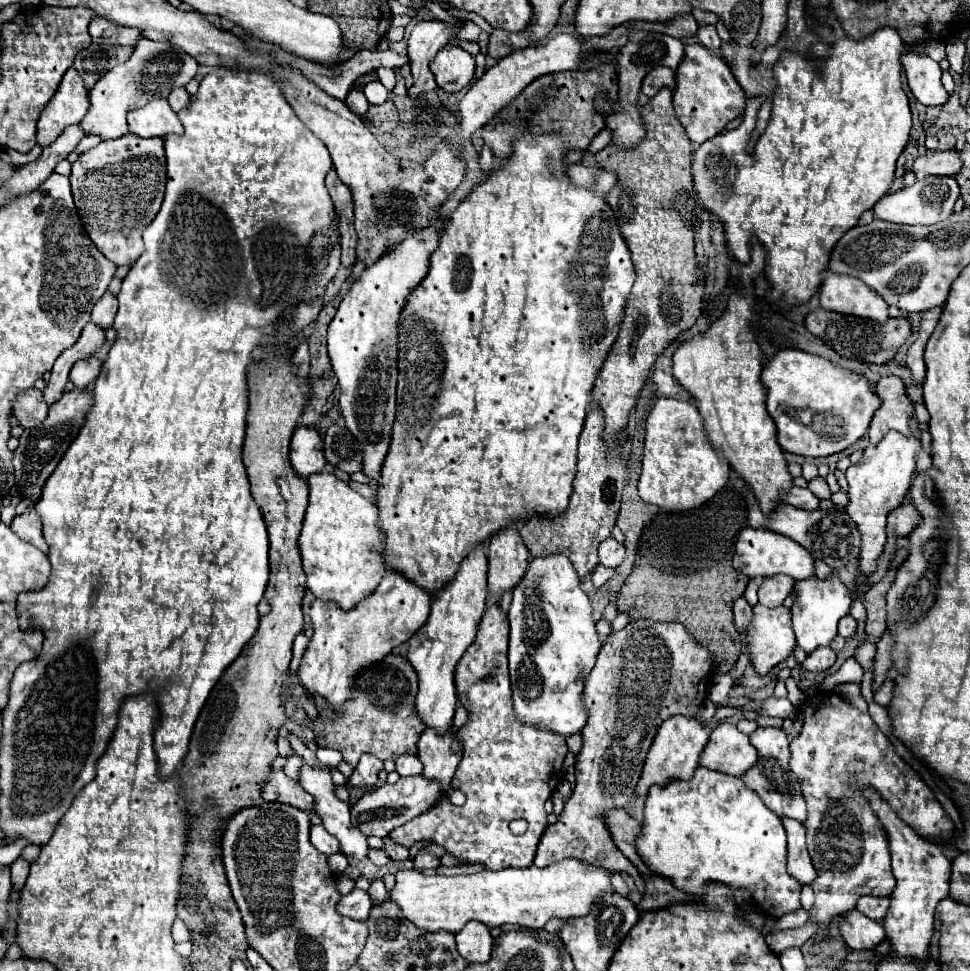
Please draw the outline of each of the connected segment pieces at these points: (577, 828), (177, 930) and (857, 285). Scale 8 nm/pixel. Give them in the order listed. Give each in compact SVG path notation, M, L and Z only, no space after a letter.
M639 618L607 636L581 696L587 708L587 724L581 730L583 748L575 760L577 786L565 802L559 820L543 834L533 860L535 866L545 868L563 858L579 858L595 866L631 874L643 892L643 880L637 868L619 852L609 834L605 812L631 804L645 754L657 728L675 714L693 718L697 706L707 698L711 672L711 652L679 622Z
M179 918L175 920L175 924L173 924L173 930L171 930L171 932L173 932L174 942L189 941L191 940L191 936L193 936L193 934L191 934L191 930L189 930L189 928L183 924L183 920L179 920Z
M827 274L819 290L821 306L839 314L853 314L859 318L869 318L875 322L889 320L889 306L885 300L867 288L859 278Z

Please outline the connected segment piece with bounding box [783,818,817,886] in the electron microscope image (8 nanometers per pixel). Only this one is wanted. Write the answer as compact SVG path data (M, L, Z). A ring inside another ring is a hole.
M783 818L783 826L787 832L787 872L799 880L803 886L811 884L817 876L809 852L807 852L807 844L805 844L805 826L797 824L791 818Z

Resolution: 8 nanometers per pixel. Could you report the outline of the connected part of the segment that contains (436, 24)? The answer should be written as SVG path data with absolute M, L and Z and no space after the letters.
M423 20L415 24L407 40L407 56L411 60L409 66L413 76L413 86L407 90L409 96L437 88L435 76L429 70L429 62L445 44L449 44L449 40L451 32L439 20Z

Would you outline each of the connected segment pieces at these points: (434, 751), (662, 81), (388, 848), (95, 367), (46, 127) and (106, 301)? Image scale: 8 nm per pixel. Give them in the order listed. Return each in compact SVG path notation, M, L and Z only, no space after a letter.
M427 728L419 738L419 760L423 764L423 776L449 788L455 770L461 762L461 744L453 736L439 736Z
M653 68L651 72L647 72L641 84L641 92L645 96L655 96L661 90L661 86L675 88L675 72L671 68Z
M384 838L383 850L394 861L407 860L409 858L409 850L405 846L399 846L399 844L391 842L389 838Z
M91 356L89 360L79 360L79 362L71 368L69 380L71 380L77 388L87 388L89 384L95 382L99 370L101 370L101 360L97 360L97 358Z
M69 68L63 82L37 124L39 146L49 146L69 126L79 124L89 108L89 90L75 68Z
M107 292L107 294L95 304L89 322L95 324L95 326L99 326L99 328L105 328L105 330L107 330L107 328L111 328L115 314L117 314L117 298Z

